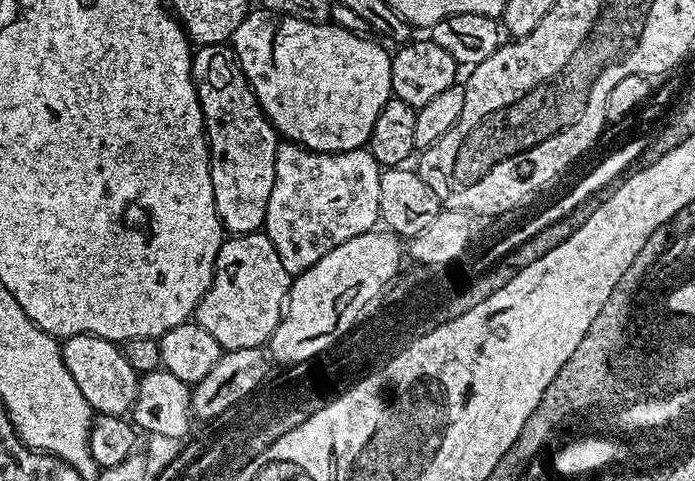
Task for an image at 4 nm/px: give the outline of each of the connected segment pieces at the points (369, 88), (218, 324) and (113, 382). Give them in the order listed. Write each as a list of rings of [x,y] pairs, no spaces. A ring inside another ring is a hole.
[[[252,10],[242,22],[242,26],[238,26],[238,30],[232,35],[230,43],[236,50],[238,62],[258,98],[262,110],[267,114],[268,121],[285,141],[301,144],[302,147],[310,149],[311,152],[349,152],[367,145],[370,134],[374,130],[374,121],[377,120],[378,114],[382,114],[382,106],[386,106],[386,102],[393,99],[392,58],[389,49],[384,49],[383,46],[385,47],[385,45],[379,39],[367,40],[367,38],[367,35],[351,32],[331,22],[316,23],[300,20],[298,17],[277,15],[275,12]]]
[[[263,231],[232,234],[218,250],[214,274],[206,294],[198,302],[195,323],[214,337],[221,349],[233,352],[264,348],[284,315],[290,277],[278,250]]]
[[[83,332],[67,337],[60,353],[66,362],[66,370],[74,374],[74,382],[78,382],[78,390],[82,390],[82,398],[86,398],[93,413],[101,416],[124,416],[131,413],[140,381],[123,351],[113,341]]]

